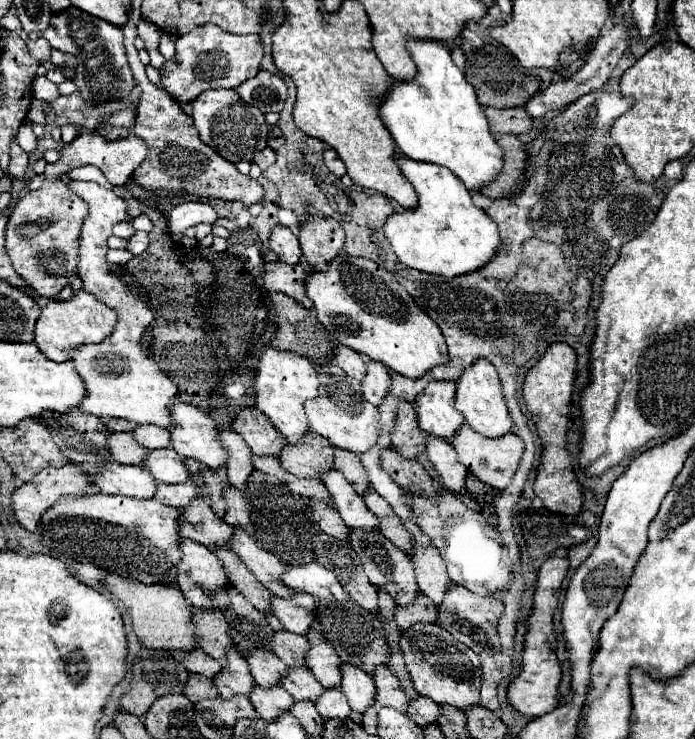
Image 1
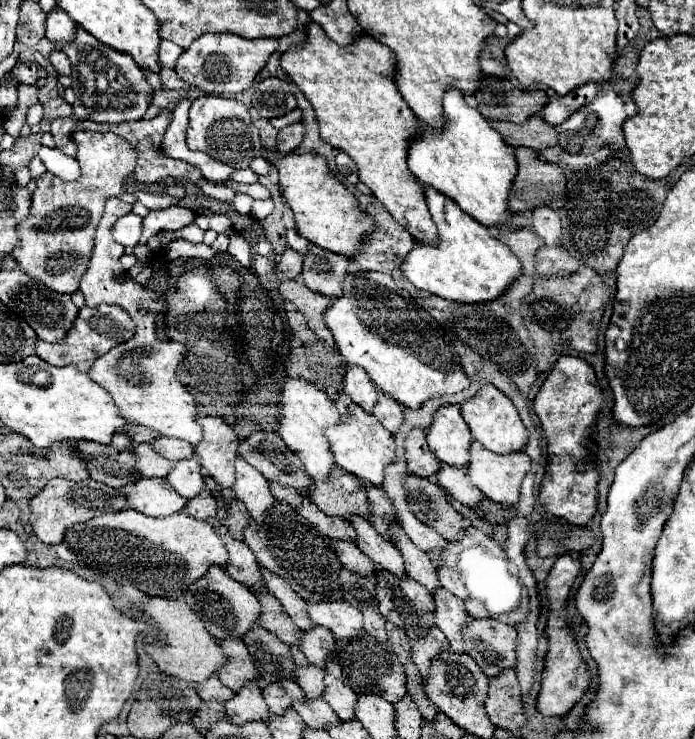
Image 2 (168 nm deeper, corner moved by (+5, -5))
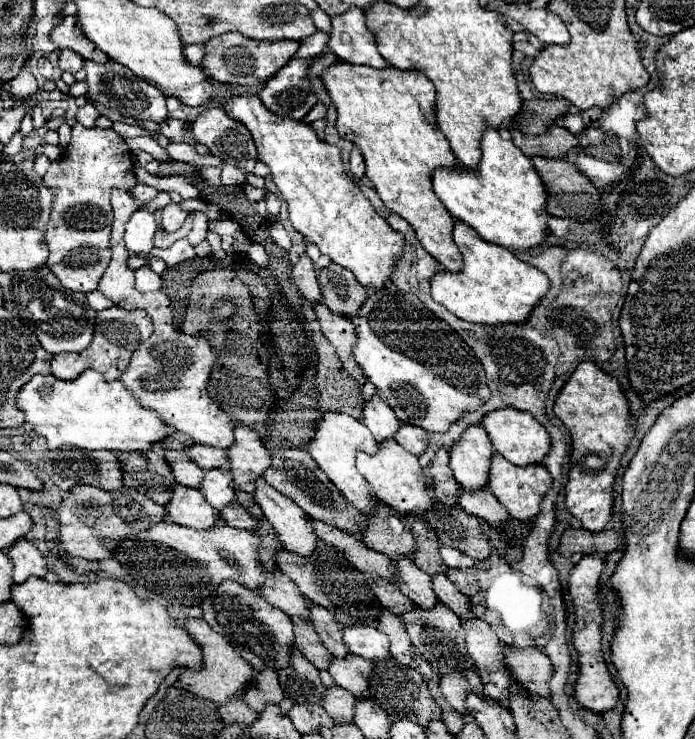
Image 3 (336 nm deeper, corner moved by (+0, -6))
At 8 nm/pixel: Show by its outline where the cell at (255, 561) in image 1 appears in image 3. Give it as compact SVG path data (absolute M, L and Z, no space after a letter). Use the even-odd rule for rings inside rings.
M307 601L307 607L311 611L311 625L315 627L317 635L325 643L325 647L335 655L335 657L345 657L349 653L347 645L343 643L343 629L339 627L337 619L333 613L329 613L325 607L319 607L311 601Z

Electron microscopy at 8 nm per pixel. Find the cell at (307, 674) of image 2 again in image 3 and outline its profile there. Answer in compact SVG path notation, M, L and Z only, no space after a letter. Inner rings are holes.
M343 687L325 689L323 707L337 723L353 723L353 707L357 699Z

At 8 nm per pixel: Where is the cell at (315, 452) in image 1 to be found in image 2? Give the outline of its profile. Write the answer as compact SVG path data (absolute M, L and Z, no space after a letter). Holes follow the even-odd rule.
M340 466L332 470L326 482L312 480L308 496L326 514L336 514L346 520L352 514L360 514L364 518L370 514L362 482L354 474L344 472Z

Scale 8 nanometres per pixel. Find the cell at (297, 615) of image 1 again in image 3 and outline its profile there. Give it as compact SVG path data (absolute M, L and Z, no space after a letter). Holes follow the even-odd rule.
M349 655L347 659L333 659L329 673L335 679L335 683L339 687L345 687L347 691L351 691L355 697L365 699L369 697L369 677L373 671L373 663L361 659L361 657L353 657Z

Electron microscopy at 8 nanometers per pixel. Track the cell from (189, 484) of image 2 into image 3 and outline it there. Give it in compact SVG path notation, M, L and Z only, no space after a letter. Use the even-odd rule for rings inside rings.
M227 467L205 471L205 483L201 483L199 491L213 503L213 507L223 509L229 503L235 503L235 487L233 487L233 475Z

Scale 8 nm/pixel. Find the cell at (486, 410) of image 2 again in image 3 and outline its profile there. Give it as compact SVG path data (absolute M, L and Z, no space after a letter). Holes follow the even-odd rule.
M497 409L493 413L487 413L483 417L483 427L489 433L489 439L497 453L501 453L509 463L517 467L527 467L527 465L539 465L547 457L551 449L551 437L547 429L529 413L525 411L511 411L509 409Z

